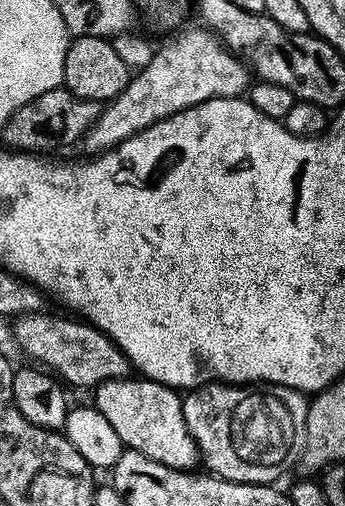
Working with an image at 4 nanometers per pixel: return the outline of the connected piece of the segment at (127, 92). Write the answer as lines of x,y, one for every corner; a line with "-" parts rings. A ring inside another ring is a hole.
195,26
189,32
177,31
173,40
168,40
157,47
154,58
150,58
145,68
139,69
129,79
128,85
115,96
113,100
103,105
100,117
86,130
82,139
82,146
88,154
99,154
118,146
126,138
146,130
155,120
178,114
195,104
201,104
214,98
243,97
250,87
250,69
244,61
239,60
234,53
229,52
220,42
220,37
208,31
203,26

